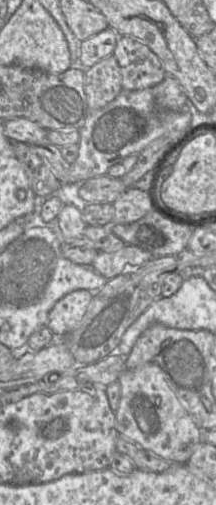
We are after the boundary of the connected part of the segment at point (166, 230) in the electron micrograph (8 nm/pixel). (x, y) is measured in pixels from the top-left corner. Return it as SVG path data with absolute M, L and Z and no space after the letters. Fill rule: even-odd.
M153 209L135 222L112 224L111 229L126 245L140 247L153 258L187 249L193 233L191 227L172 222Z

